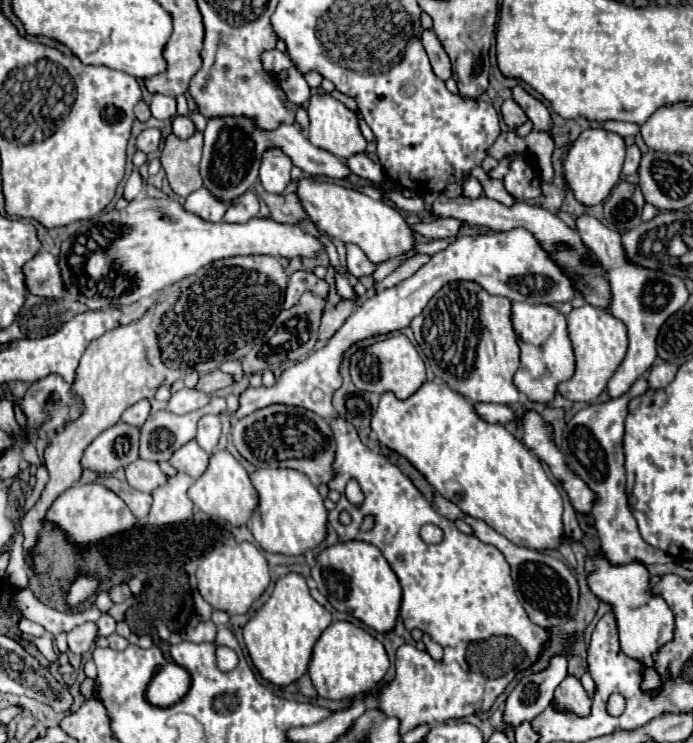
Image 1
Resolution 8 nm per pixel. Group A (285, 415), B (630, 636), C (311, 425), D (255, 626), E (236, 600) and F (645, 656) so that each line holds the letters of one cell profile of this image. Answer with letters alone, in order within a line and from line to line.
A C
B F
D
E

